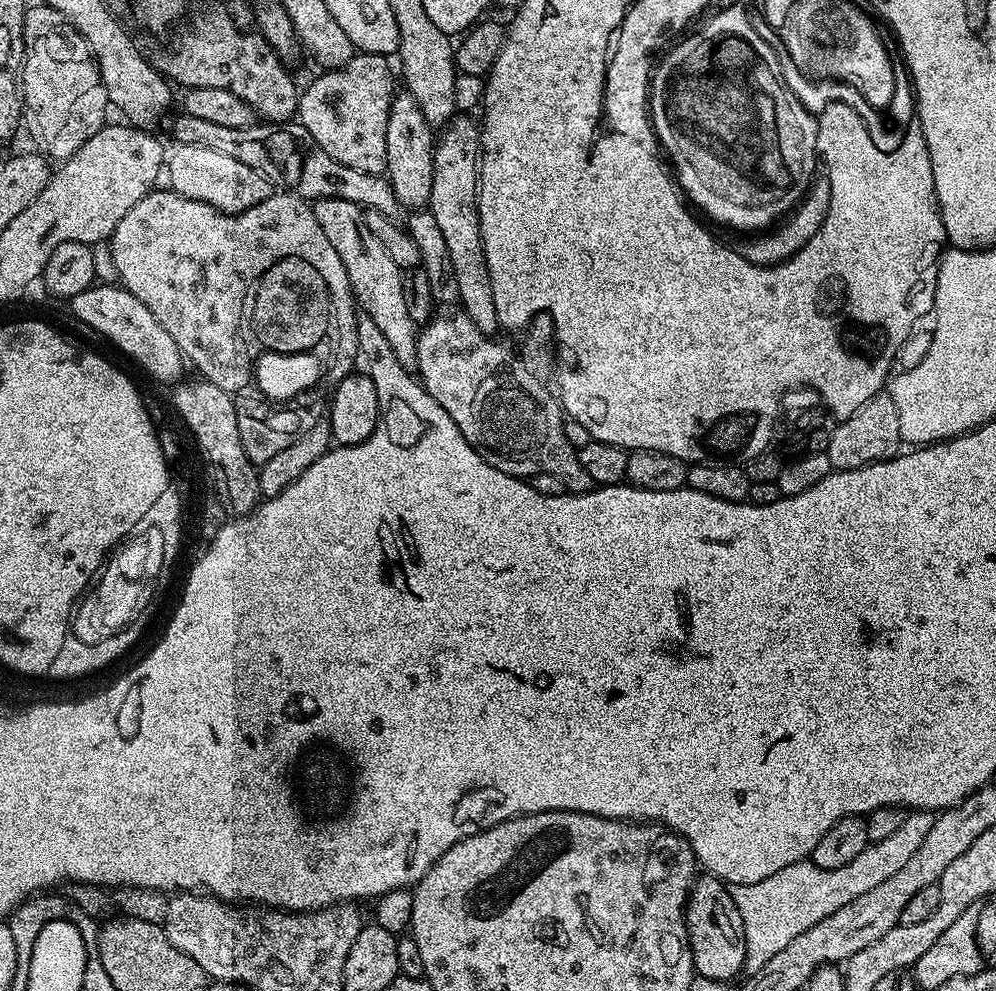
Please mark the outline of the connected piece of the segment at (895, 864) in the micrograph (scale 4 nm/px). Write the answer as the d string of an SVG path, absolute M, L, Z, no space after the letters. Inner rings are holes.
M909 811L904 817L902 826L898 826L898 830L890 834L890 838L882 838L869 843L868 848L862 850L858 858L854 858L854 862L846 862L846 866L838 870L822 870L808 860L799 860L786 866L786 870L778 870L778 874L770 874L770 878L762 878L762 882L731 885L730 891L734 898L734 906L738 906L738 914L742 914L742 926L744 927L744 941L746 942L744 972L755 974L758 970L762 970L762 966L766 966L766 962L770 962L770 958L774 958L778 950L790 946L790 942L794 942L798 934L806 934L806 930L810 930L814 922L822 922L822 918L834 914L834 910L846 906L846 902L854 902L858 894L866 894L866 890L872 890L879 883L886 882L886 878L898 874L898 870L902 870L902 866L906 866L908 859L918 851L918 846L922 846L926 834L930 834L933 819L931 812Z

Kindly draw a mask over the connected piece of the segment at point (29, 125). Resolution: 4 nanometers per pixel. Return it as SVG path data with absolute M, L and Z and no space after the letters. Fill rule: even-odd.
M45 4L25 11L24 63L21 69L22 122L41 155L63 162L105 126L110 103L93 54L65 16Z

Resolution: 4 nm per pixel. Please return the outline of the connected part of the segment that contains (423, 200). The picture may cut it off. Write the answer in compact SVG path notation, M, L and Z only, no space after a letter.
M406 90L399 91L392 100L390 118L386 126L386 175L401 208L427 209L430 186L434 186L434 132L425 115Z

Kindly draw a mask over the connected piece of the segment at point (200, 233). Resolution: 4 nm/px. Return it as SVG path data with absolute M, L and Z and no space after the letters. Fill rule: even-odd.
M151 190L130 210L126 211L110 237L110 251L114 258L116 280L162 326L166 334L174 338L185 361L197 368L203 379L229 394L239 394L253 383L254 356L244 345L240 333L240 319L244 316L244 304L257 304L256 313L249 318L252 329L248 336L256 343L256 352L286 352L289 350L312 350L319 340L331 337L331 326L336 324L336 334L341 328L352 336L352 323L356 321L358 305L348 281L346 266L338 258L338 250L330 246L330 238L318 226L312 204L301 196L277 191L270 198L250 206L241 212L220 212L206 202L191 200L171 190ZM312 296L332 296L336 308L332 308L332 319L328 317L328 304L319 304Z

